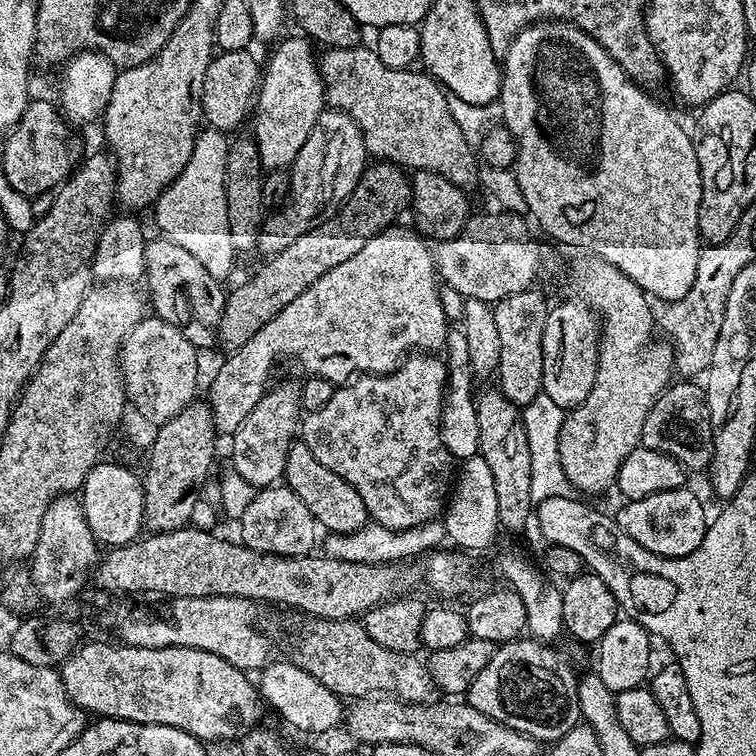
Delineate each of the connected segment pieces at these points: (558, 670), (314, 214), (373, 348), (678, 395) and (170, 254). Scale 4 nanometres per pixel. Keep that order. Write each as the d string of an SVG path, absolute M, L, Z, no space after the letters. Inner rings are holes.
M533 638L499 645L482 674L469 686L467 703L492 720L533 736L537 742L560 740L578 723L581 714L576 696L578 676L560 661L554 648Z
M325 110L318 122L314 122L310 138L306 138L306 143L302 145L302 150L298 150L290 166L286 203L277 211L281 211L277 216L269 215L262 225L258 241L261 257L275 256L277 252L286 250L294 238L302 238L306 230L313 228L333 209L343 204L358 186L368 159L369 154L364 148L358 125L345 112Z
M400 227L384 229L370 238L370 242L366 242L366 246L362 246L362 250L354 254L354 258L342 262L342 266L334 266L334 270L326 270L326 274L322 274L322 278L318 278L314 286L302 290L302 294L298 294L298 298L294 298L294 302L290 302L286 310L266 322L266 326L262 326L262 330L258 330L258 334L254 334L254 338L246 342L246 346L223 357L225 360L221 362L206 397L216 423L216 431L221 437L231 437L233 432L240 429L242 422L246 422L246 414L250 414L254 406L258 406L270 387L272 367L280 352L289 352L294 359L301 360L305 373L321 376L339 386L361 374L385 376L387 372L395 372L417 350L432 354L445 347L450 316L444 313L433 249L419 232L411 227Z
M673 382L654 402L642 426L640 444L674 458L686 470L707 469L712 460L712 427L703 387L696 382Z
M168 237L158 238L154 242L147 241L144 246L144 283L150 290L148 300L153 313L160 320L179 328L198 350L204 350L212 344L214 346L227 300L225 289L221 288L223 285L188 250Z

